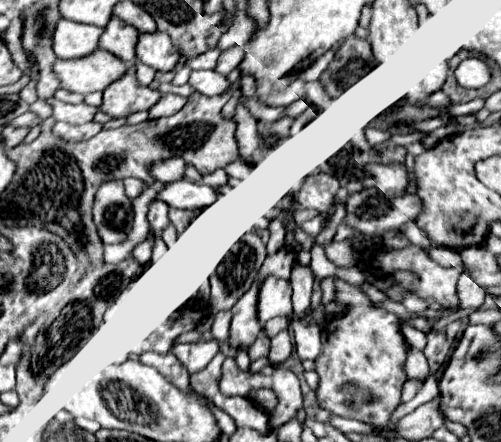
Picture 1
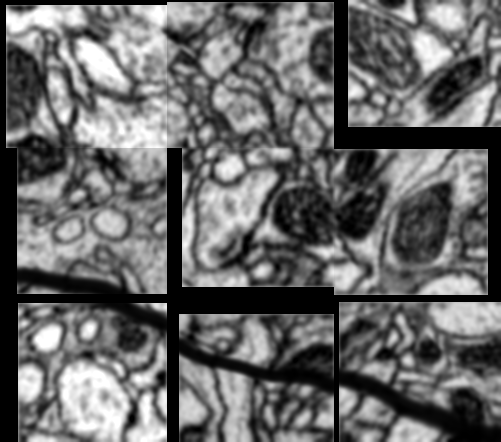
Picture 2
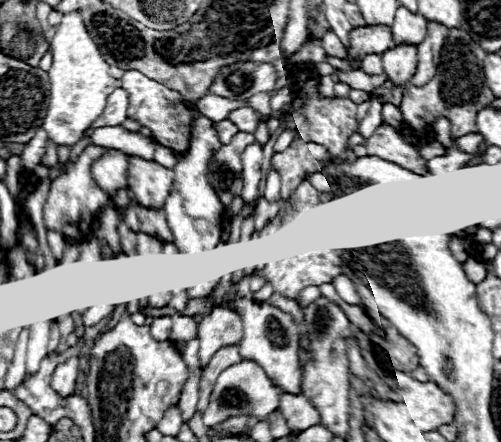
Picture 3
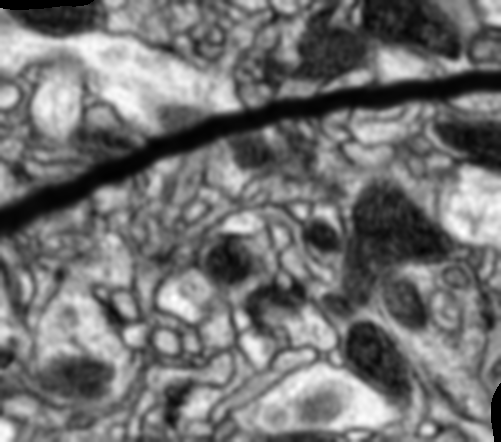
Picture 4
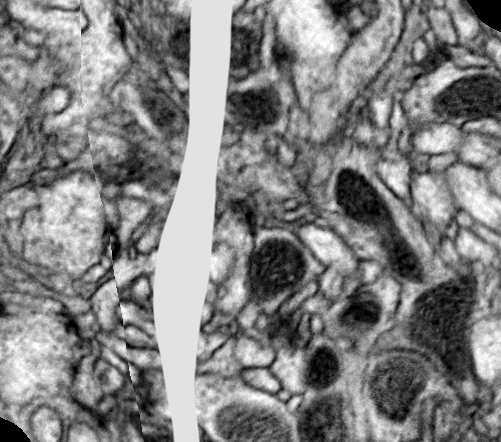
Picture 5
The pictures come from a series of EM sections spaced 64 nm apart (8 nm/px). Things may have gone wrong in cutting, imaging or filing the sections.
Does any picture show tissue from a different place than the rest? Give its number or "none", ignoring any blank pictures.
none

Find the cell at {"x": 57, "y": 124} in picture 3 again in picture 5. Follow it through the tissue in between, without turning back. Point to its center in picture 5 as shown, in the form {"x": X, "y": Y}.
{"x": 259, "y": 427}

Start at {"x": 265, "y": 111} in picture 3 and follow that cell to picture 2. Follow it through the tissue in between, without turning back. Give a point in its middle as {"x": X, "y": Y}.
{"x": 362, "y": 287}

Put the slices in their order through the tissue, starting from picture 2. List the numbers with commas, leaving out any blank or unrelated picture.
2, 5, 1, 4, 3

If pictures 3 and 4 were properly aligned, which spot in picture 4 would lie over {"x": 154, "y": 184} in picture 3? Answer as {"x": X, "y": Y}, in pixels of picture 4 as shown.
{"x": 216, "y": 333}

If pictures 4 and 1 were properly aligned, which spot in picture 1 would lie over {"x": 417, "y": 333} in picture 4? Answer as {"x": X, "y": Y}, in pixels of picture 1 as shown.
{"x": 32, "y": 305}

